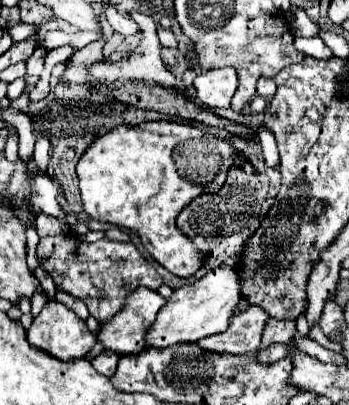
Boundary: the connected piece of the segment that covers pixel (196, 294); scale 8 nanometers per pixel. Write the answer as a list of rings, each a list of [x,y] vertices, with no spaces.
[[[234,266],[210,270],[200,280],[188,282],[174,290],[174,294],[158,312],[154,326],[150,326],[150,330],[146,332],[146,346],[166,348],[184,342],[196,342],[212,334],[220,334],[228,328],[232,308],[238,304],[240,304],[240,294],[238,294],[238,276],[234,274]]]

